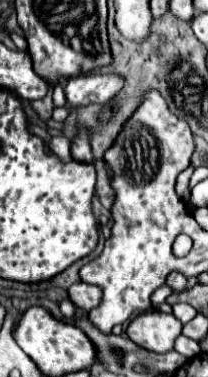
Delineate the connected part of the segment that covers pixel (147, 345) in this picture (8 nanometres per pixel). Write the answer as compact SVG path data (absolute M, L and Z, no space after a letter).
M147 311L131 319L125 333L139 347L155 353L165 353L173 349L175 339L181 335L181 323L171 313Z

